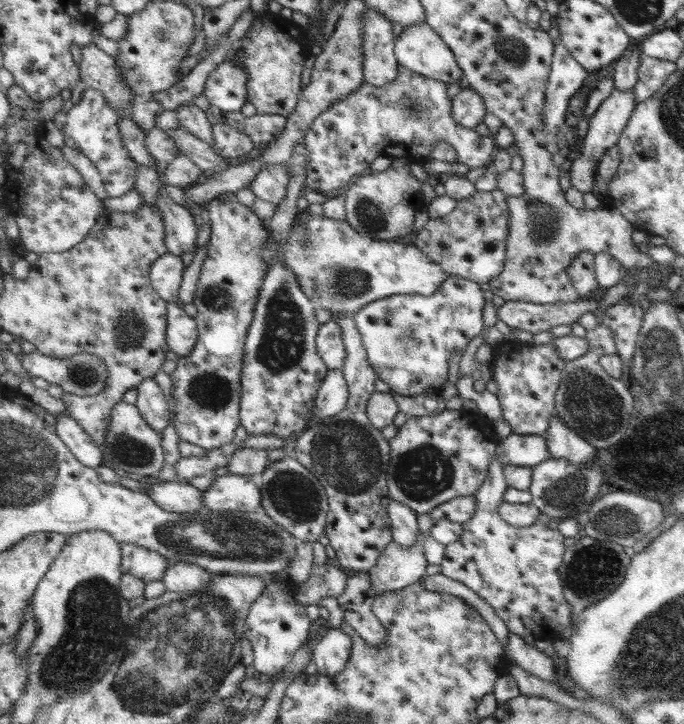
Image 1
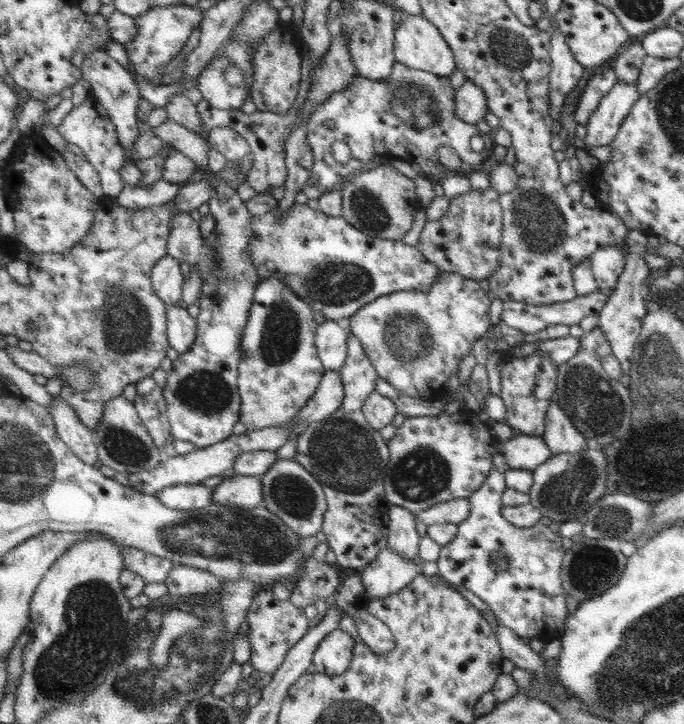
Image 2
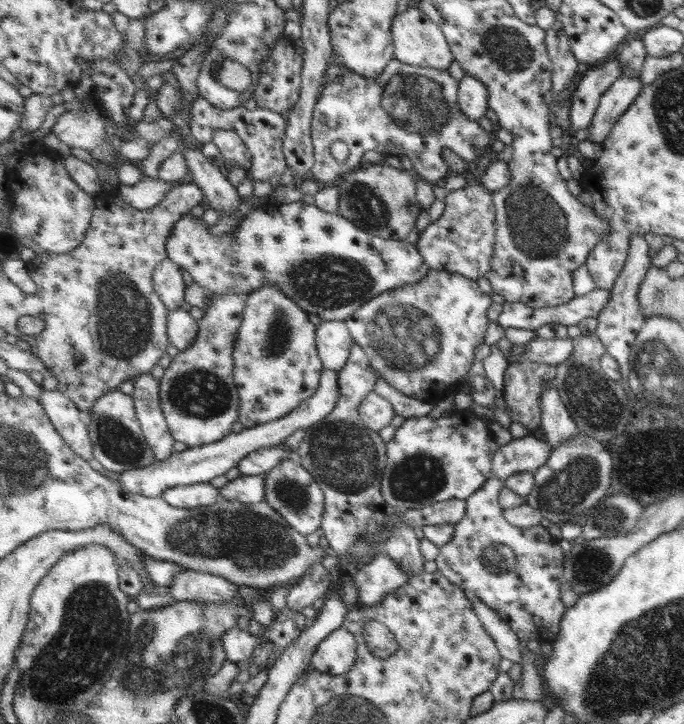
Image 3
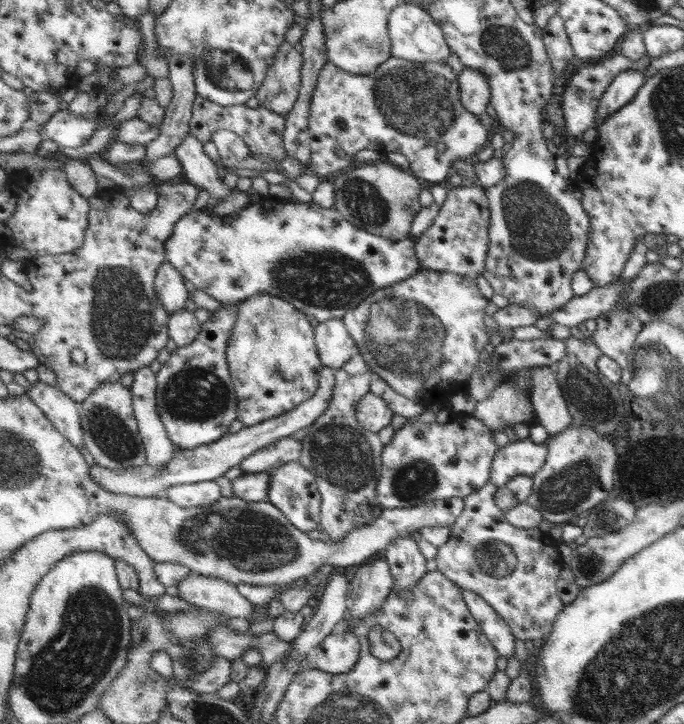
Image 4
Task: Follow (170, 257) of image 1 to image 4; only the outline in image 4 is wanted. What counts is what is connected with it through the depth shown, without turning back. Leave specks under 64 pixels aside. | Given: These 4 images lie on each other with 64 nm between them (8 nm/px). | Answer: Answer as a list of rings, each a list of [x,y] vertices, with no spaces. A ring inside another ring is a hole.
[[[167,262],[161,266],[157,276],[157,292],[161,294],[161,302],[165,302],[169,314],[183,312],[191,298],[185,280],[187,278],[173,264]]]

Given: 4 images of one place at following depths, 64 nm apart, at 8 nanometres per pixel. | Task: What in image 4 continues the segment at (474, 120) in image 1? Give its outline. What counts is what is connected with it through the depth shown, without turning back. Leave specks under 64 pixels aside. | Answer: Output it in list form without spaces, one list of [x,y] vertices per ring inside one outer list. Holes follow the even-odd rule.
[[[465,66],[459,72],[459,80],[463,88],[461,100],[465,102],[465,106],[475,114],[485,112],[485,106],[491,102],[491,86],[487,76],[471,66]]]

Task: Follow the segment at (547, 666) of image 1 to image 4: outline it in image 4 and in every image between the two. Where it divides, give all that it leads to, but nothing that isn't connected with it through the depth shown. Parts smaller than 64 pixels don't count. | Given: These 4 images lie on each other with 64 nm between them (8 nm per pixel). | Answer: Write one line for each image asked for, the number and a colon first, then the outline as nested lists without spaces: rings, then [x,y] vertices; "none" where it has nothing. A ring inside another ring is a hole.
2: [[[495,618],[495,628],[493,630],[497,634],[503,656],[509,662],[513,662],[517,668],[523,668],[523,670],[527,670],[527,674],[531,674],[533,670],[543,666],[543,658],[539,654],[531,652],[529,644],[525,640],[521,640],[509,626],[501,624],[497,618]]]
3: [[[467,592],[467,596],[469,596],[469,602],[473,602],[475,612],[479,614],[481,626],[483,626],[483,628],[487,630],[487,634],[493,638],[493,642],[495,642],[501,658],[507,658],[507,660],[519,664],[519,662],[521,662],[521,648],[523,648],[523,644],[521,644],[519,638],[513,634],[513,630],[501,620],[501,616],[499,616],[495,610],[491,610],[487,604],[483,604],[483,602],[477,598],[477,594]]]
4: [[[461,588],[461,594],[469,604],[469,610],[475,614],[483,634],[489,638],[489,642],[499,650],[503,658],[509,658],[517,648],[517,638],[511,634],[505,620],[477,592]]]

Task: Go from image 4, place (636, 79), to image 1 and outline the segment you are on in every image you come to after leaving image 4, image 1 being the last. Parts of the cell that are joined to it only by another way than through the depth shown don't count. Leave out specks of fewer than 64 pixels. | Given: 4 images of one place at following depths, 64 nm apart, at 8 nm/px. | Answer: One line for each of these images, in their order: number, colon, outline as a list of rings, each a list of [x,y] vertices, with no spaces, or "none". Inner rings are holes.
1: [[[615,88],[601,104],[599,108],[595,110],[595,114],[591,118],[587,118],[587,134],[583,136],[583,146],[577,148],[575,152],[575,160],[569,168],[569,178],[571,178],[571,186],[575,190],[579,190],[581,194],[587,194],[593,190],[593,182],[595,182],[595,174],[597,174],[597,164],[599,164],[599,158],[603,156],[605,150],[609,148],[615,148],[615,142],[619,138],[619,134],[623,132],[629,116],[633,114],[633,108],[635,108],[637,100],[635,100],[635,94],[633,90],[619,90]]]
2: [[[615,82],[613,88],[599,100],[599,106],[591,114],[585,124],[587,136],[585,144],[607,148],[621,128],[623,118],[629,114],[633,104],[639,98],[639,90],[635,82]]]
3: [[[621,74],[609,86],[609,90],[605,90],[605,94],[601,94],[599,106],[597,106],[591,126],[589,126],[587,140],[593,144],[603,142],[607,138],[613,122],[617,122],[617,118],[621,118],[621,114],[633,104],[633,100],[637,98],[641,88],[643,88],[643,82],[639,80],[639,76]]]

